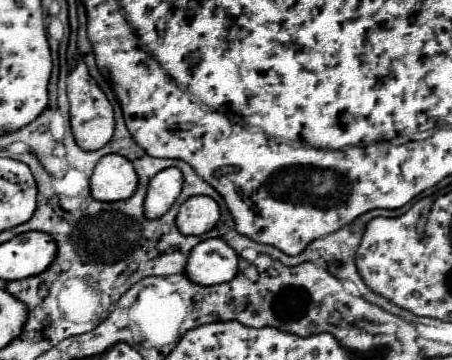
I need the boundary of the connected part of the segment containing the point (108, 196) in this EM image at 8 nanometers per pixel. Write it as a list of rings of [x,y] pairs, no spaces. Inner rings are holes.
[[[108,154],[100,158],[90,176],[90,194],[100,202],[118,202],[134,194],[138,176],[130,164],[120,154]]]

